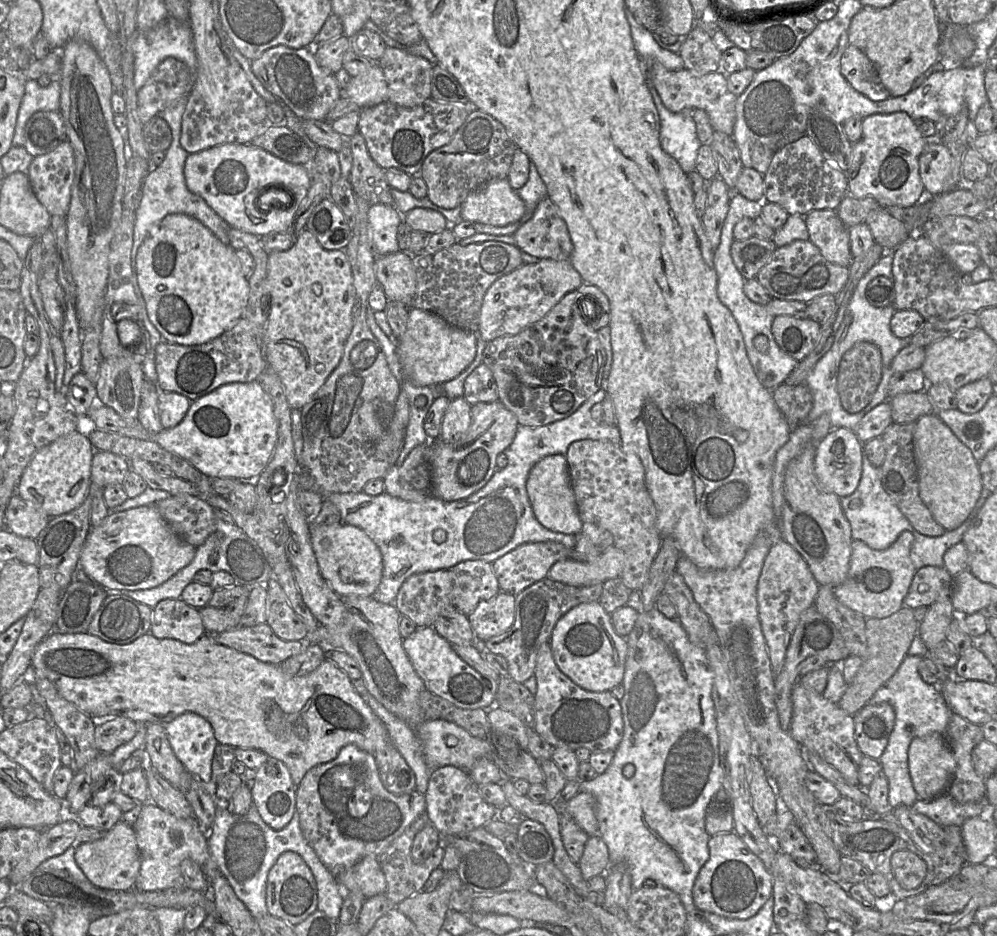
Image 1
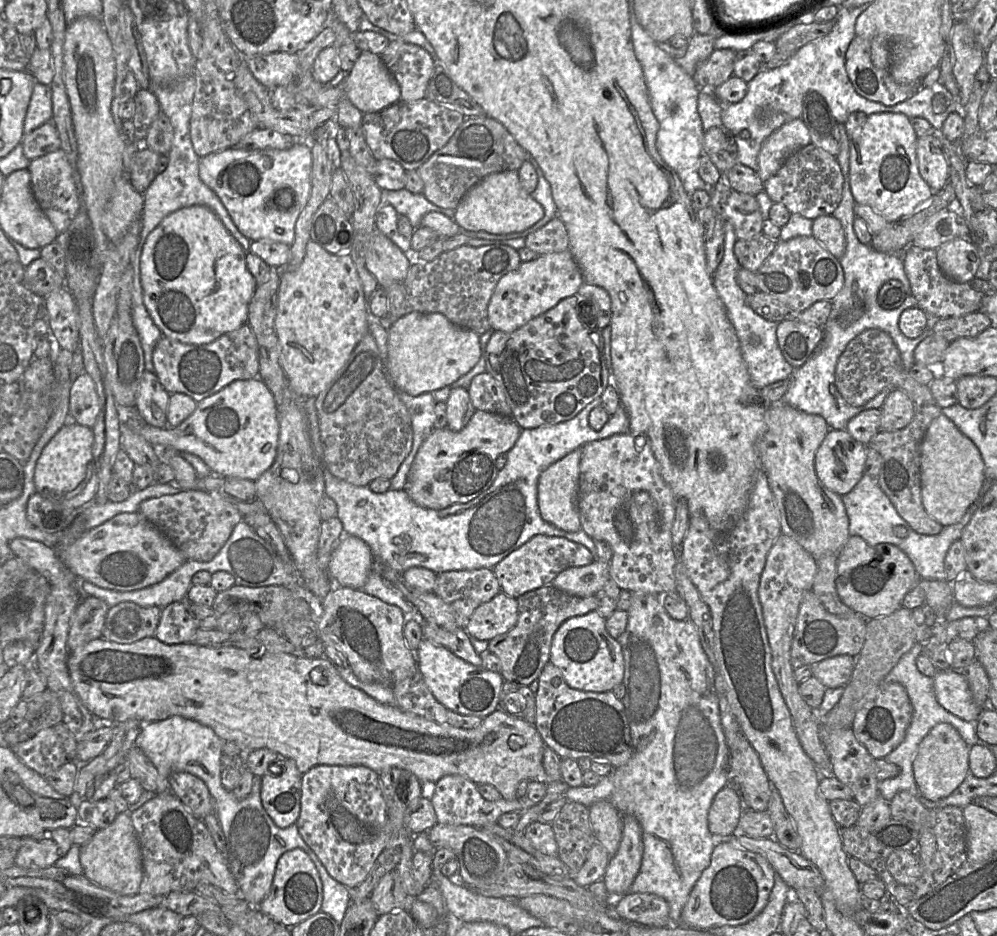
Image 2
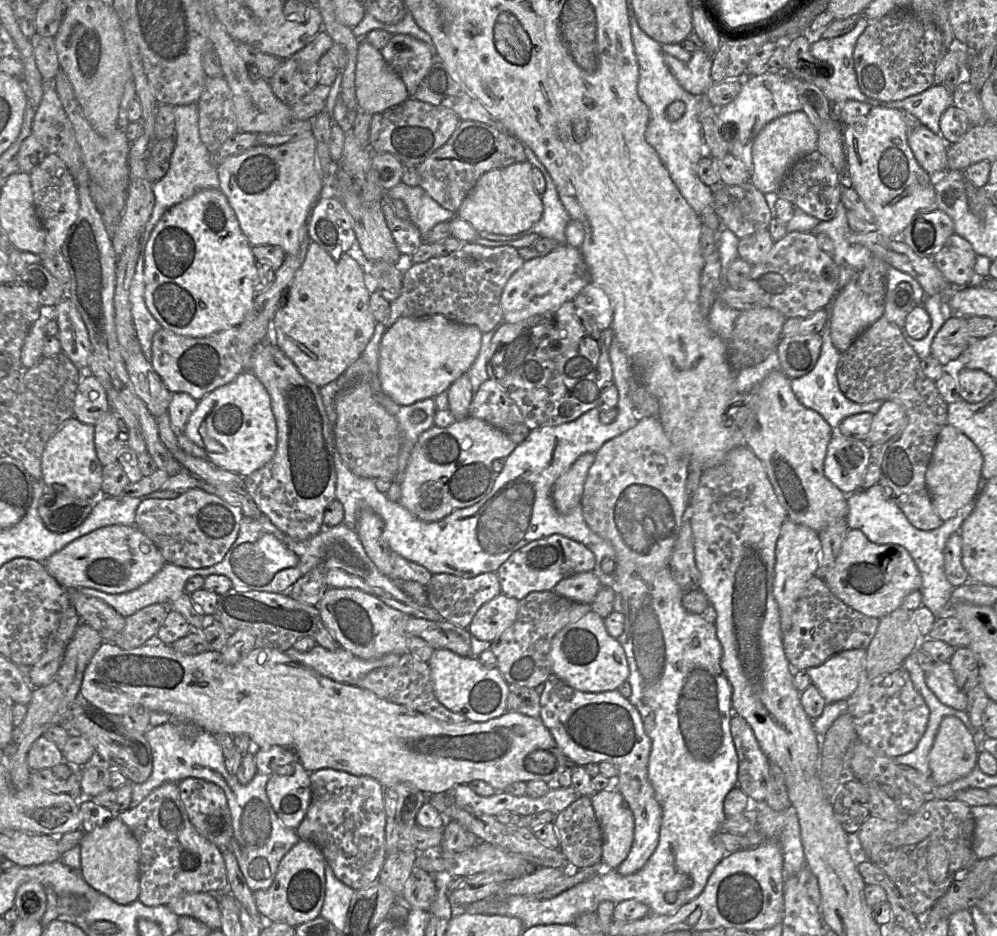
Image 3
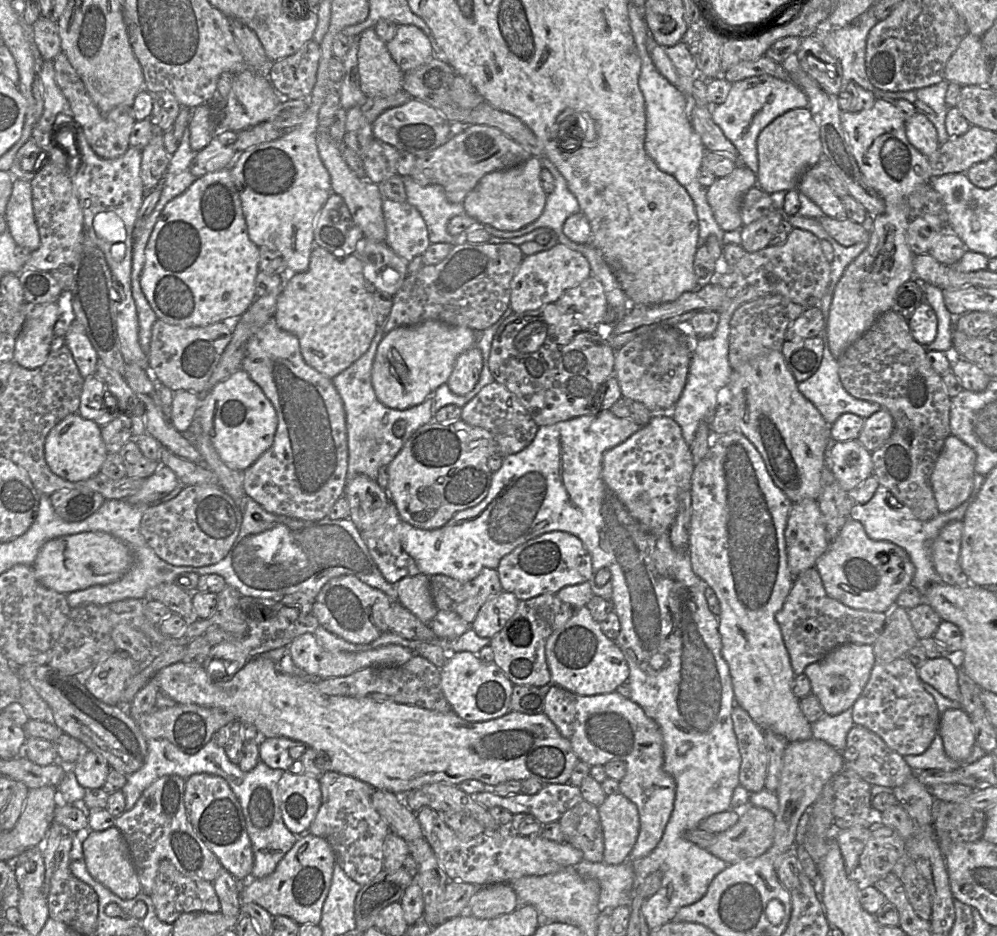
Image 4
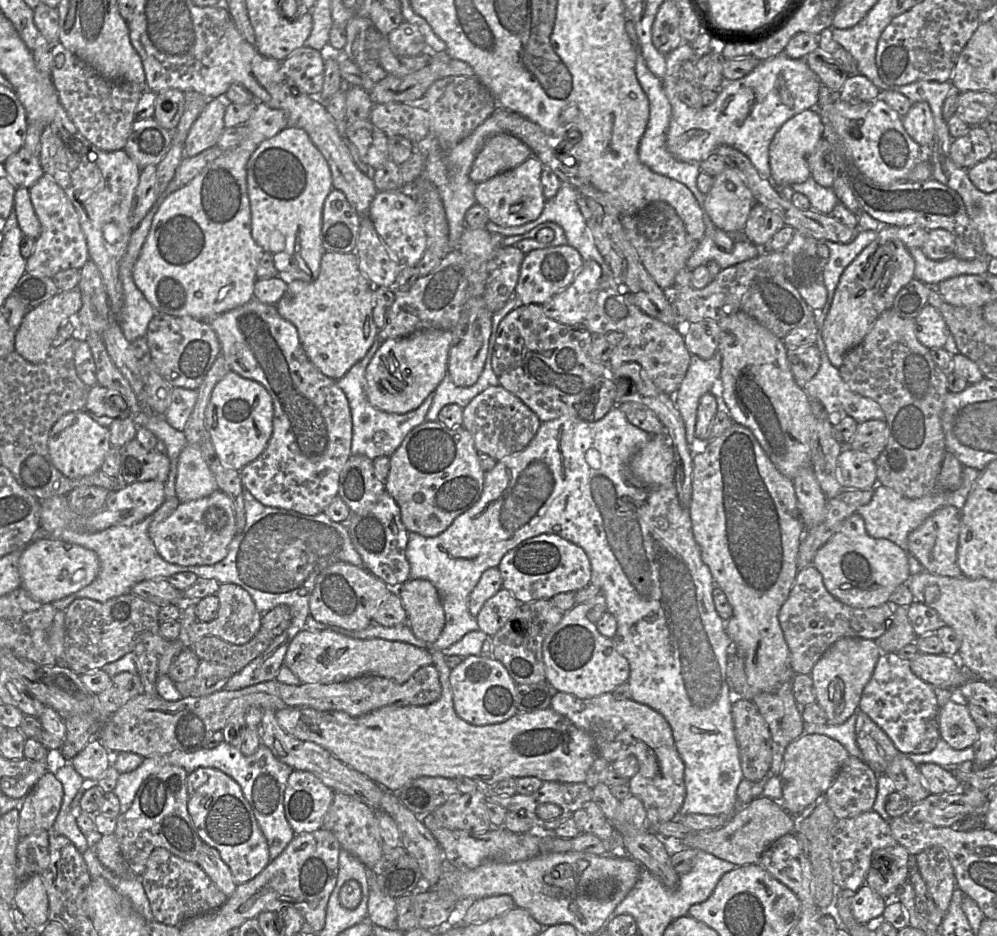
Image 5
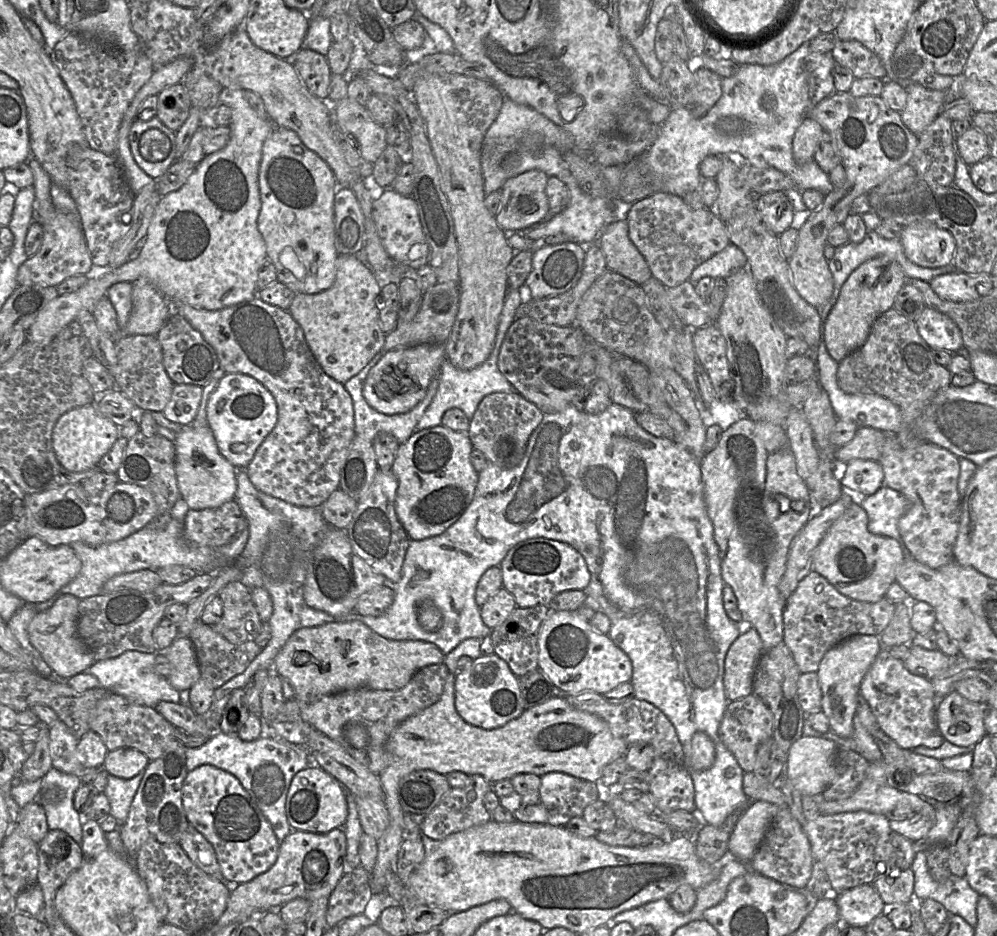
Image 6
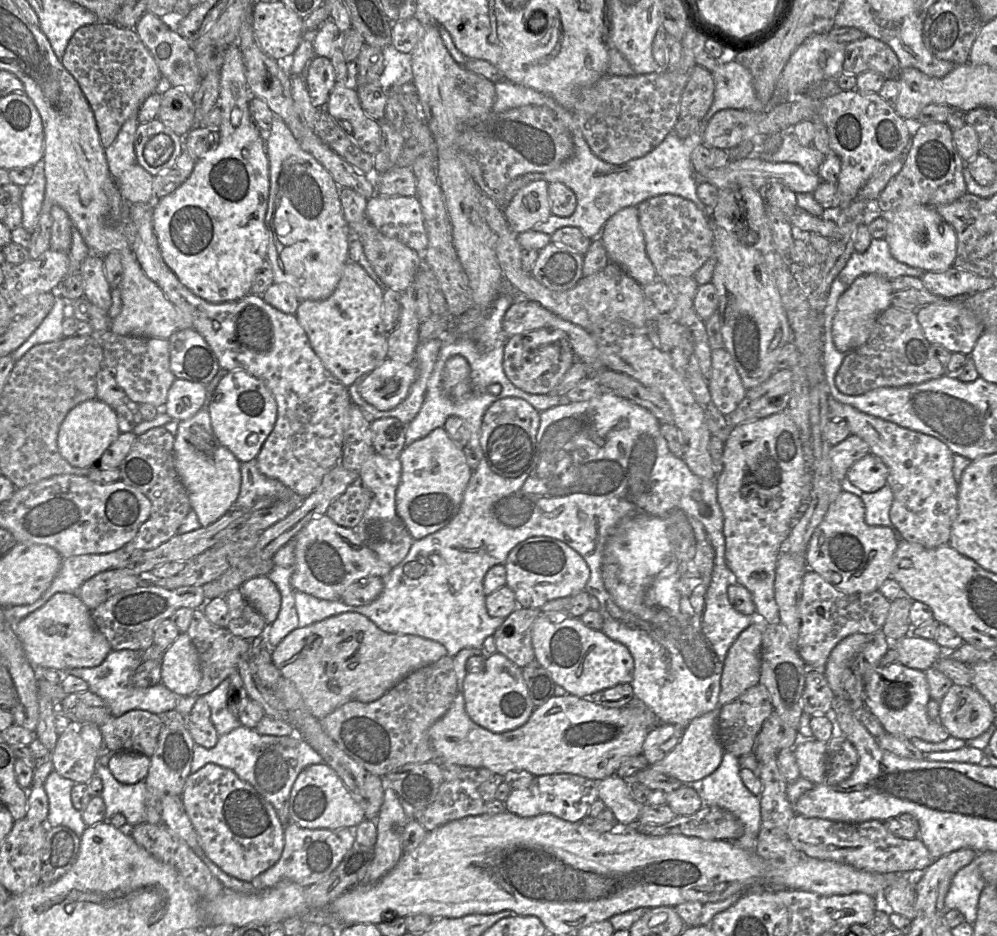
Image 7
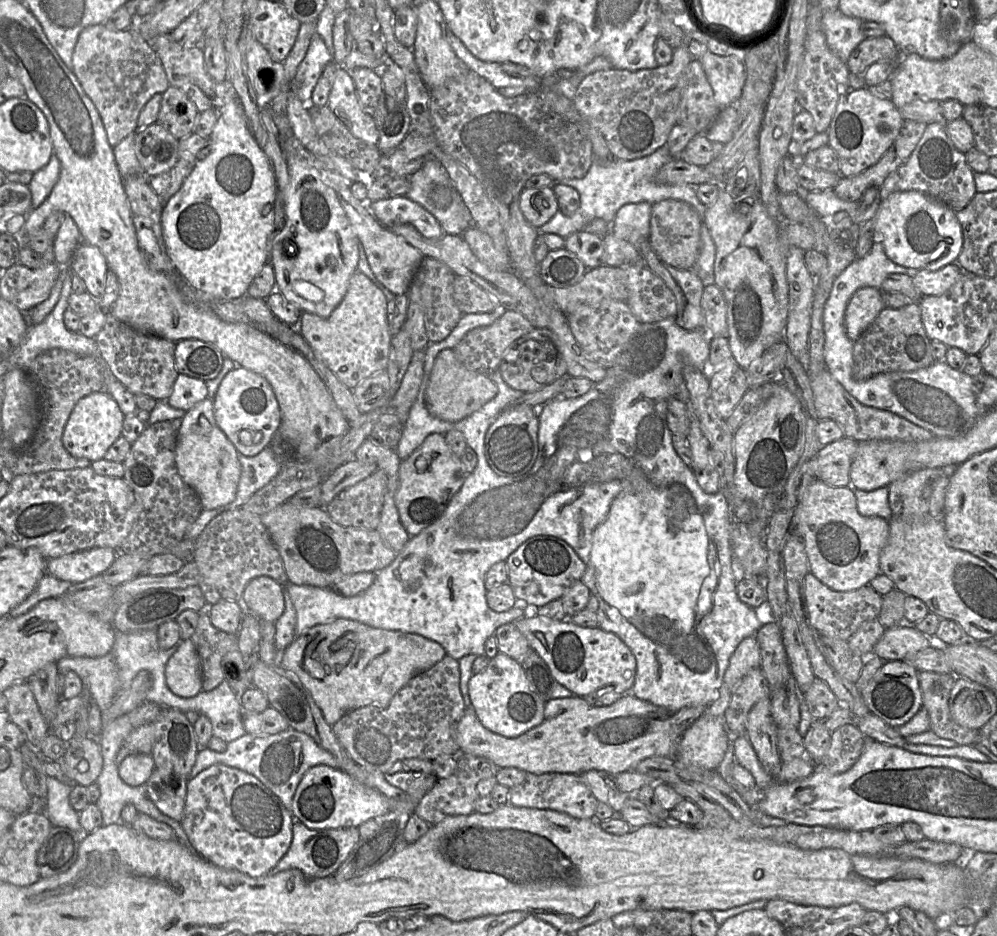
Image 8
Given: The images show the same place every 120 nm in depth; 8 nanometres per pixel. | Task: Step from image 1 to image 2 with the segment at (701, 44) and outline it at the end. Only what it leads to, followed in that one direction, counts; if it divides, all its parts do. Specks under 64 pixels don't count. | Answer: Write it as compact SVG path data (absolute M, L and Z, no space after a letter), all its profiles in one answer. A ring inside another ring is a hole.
M714 49L710 56L699 62L692 75L700 89L713 90L733 75L736 51Z

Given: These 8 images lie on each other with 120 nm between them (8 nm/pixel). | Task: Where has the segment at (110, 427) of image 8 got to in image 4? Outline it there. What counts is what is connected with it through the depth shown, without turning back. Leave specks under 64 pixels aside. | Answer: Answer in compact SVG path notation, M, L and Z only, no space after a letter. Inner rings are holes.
M78 412L58 422L48 433L44 452L53 473L70 482L79 482L97 475L108 455L101 435L101 426L83 418Z

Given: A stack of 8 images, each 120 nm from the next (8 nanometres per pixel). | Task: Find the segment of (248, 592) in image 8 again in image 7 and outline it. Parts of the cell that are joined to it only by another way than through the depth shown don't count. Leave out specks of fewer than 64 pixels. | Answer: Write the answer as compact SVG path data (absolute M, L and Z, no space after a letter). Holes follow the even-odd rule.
M258 576L244 582L239 588L244 598L263 617L267 626L270 626L278 616L281 607L281 595L276 585L267 576Z

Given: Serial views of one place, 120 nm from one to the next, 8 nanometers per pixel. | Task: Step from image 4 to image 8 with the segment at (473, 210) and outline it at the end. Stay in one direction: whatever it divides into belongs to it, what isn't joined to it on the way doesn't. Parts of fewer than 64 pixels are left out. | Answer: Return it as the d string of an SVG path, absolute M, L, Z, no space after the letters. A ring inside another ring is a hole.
M550 186L524 188L520 194L519 208L525 219L537 229L559 210L557 198Z

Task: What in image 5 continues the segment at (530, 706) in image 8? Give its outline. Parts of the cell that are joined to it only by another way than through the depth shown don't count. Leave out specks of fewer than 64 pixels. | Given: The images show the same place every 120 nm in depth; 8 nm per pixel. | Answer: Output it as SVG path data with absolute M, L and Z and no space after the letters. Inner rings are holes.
M468 656L450 673L453 706L456 714L465 722L483 726L502 723L518 713L516 685L506 668L494 658Z

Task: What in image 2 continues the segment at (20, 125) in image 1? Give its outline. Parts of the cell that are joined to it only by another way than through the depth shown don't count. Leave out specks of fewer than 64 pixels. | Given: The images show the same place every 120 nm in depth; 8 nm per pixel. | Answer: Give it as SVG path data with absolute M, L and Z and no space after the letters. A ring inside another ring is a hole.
M36 82L24 120L24 136L52 120L51 87Z

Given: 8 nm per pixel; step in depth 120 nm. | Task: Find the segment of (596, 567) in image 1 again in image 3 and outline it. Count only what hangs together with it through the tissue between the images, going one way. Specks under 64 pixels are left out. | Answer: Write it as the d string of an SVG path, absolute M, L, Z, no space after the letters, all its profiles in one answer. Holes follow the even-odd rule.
M592 570L561 580L556 584L553 591L570 600L591 604L601 587L598 576Z

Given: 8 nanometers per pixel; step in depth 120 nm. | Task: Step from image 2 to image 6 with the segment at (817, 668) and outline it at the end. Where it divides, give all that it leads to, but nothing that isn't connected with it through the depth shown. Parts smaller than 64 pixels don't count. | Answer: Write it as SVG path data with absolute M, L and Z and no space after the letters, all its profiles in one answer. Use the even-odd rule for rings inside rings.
M856 634L830 648L820 661L816 673L822 693L821 710L829 720L830 730L842 738L853 734L860 684L882 648L879 636Z

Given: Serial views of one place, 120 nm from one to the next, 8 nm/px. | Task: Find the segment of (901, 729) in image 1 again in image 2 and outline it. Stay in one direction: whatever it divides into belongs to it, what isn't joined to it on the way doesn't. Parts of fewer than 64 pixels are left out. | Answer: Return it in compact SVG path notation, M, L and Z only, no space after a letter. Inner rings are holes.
M915 643L913 647L906 652L898 661L898 663L892 668L892 670L886 675L882 682L897 682L904 686L907 691L909 700L913 708L913 714L911 722L907 729L903 742L895 748L891 753L884 757L884 760L897 765L900 768L898 776L890 779L885 779L879 782L880 795L889 803L893 797L900 791L908 791L912 795L918 798L921 796L917 784L915 782L913 773L913 762L918 752L918 747L921 741L931 731L931 729L939 723L951 724L960 733L961 737L969 746L980 743L975 729L974 722L968 722L960 719L944 709L937 701L933 678L923 675L916 666L916 660L923 652L923 645Z

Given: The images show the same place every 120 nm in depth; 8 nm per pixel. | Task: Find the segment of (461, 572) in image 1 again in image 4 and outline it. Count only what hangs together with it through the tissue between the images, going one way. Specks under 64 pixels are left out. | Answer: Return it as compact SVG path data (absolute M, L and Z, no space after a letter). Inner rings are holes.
M483 569L468 582L433 575L429 577L429 588L438 610L455 612L468 624L489 598L502 591L496 569Z

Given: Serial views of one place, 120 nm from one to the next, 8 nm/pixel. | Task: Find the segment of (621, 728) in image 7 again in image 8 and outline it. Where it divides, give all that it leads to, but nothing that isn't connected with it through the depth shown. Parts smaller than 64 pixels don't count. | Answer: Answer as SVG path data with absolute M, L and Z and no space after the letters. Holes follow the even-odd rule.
M631 693L622 695L609 706L591 706L581 696L549 699L545 702L544 719L541 724L516 738L507 738L486 729L476 717L472 707L465 707L456 726L456 742L459 753L483 757L500 768L518 768L527 774L569 773L581 775L589 770L604 771L613 776L634 771L635 766L649 757L674 757L679 739L674 739L671 725L672 713L636 698Z

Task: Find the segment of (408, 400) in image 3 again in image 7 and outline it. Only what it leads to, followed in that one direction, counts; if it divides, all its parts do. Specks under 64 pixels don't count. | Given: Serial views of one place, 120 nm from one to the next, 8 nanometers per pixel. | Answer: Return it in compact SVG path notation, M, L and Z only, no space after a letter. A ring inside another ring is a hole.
M386 358L362 380L359 392L362 399L377 410L392 410L406 399L415 378L414 364Z

